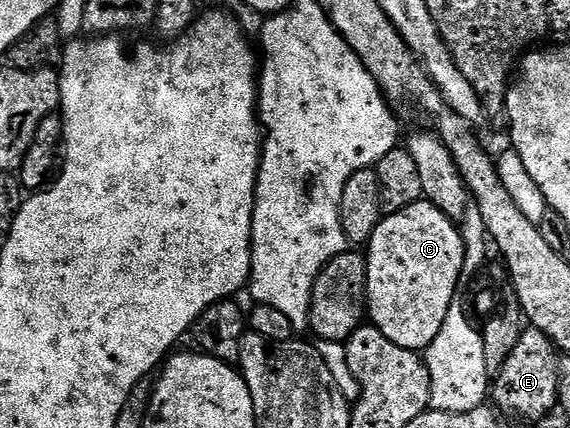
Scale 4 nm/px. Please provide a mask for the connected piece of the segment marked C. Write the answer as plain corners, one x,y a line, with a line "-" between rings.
422,201
386,214
367,244
367,315
372,326
381,330
387,341
395,341
395,345
403,345
403,349
424,352
435,341
447,320
448,310
458,298
457,286
463,283
464,253
458,224
433,203

